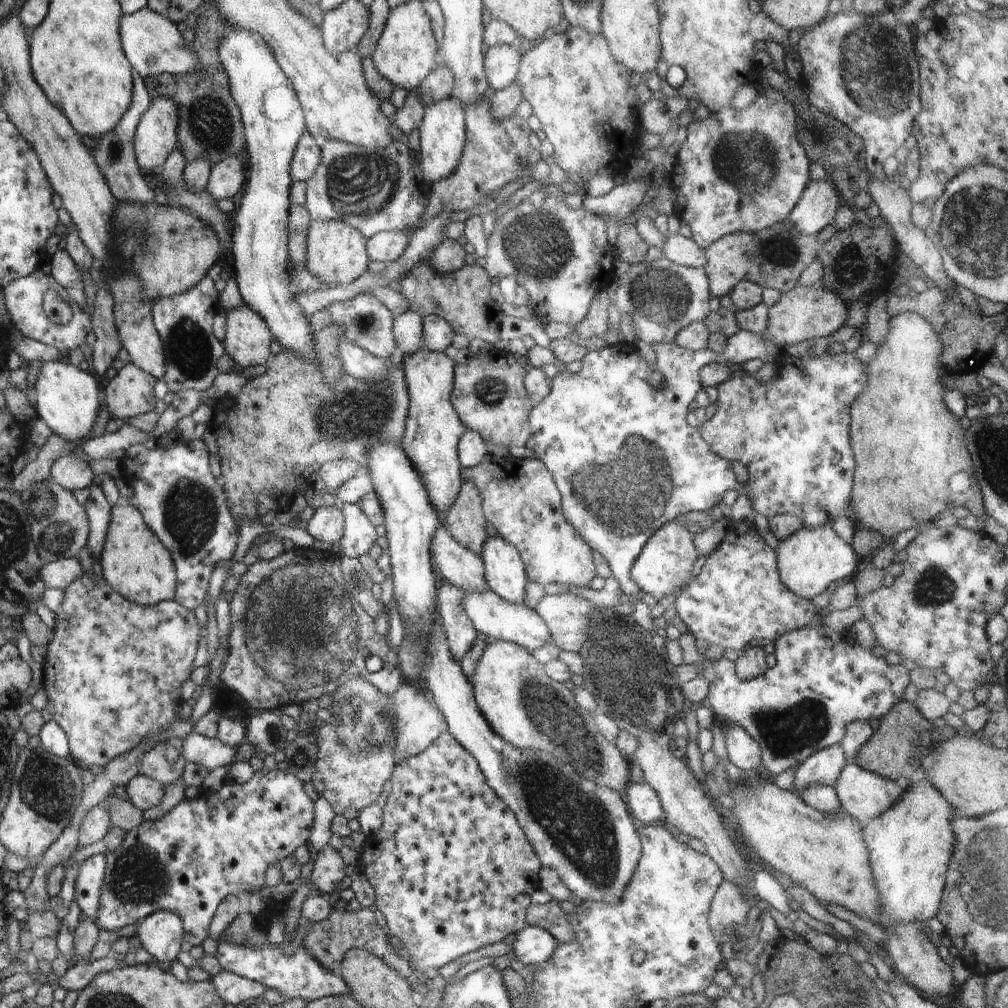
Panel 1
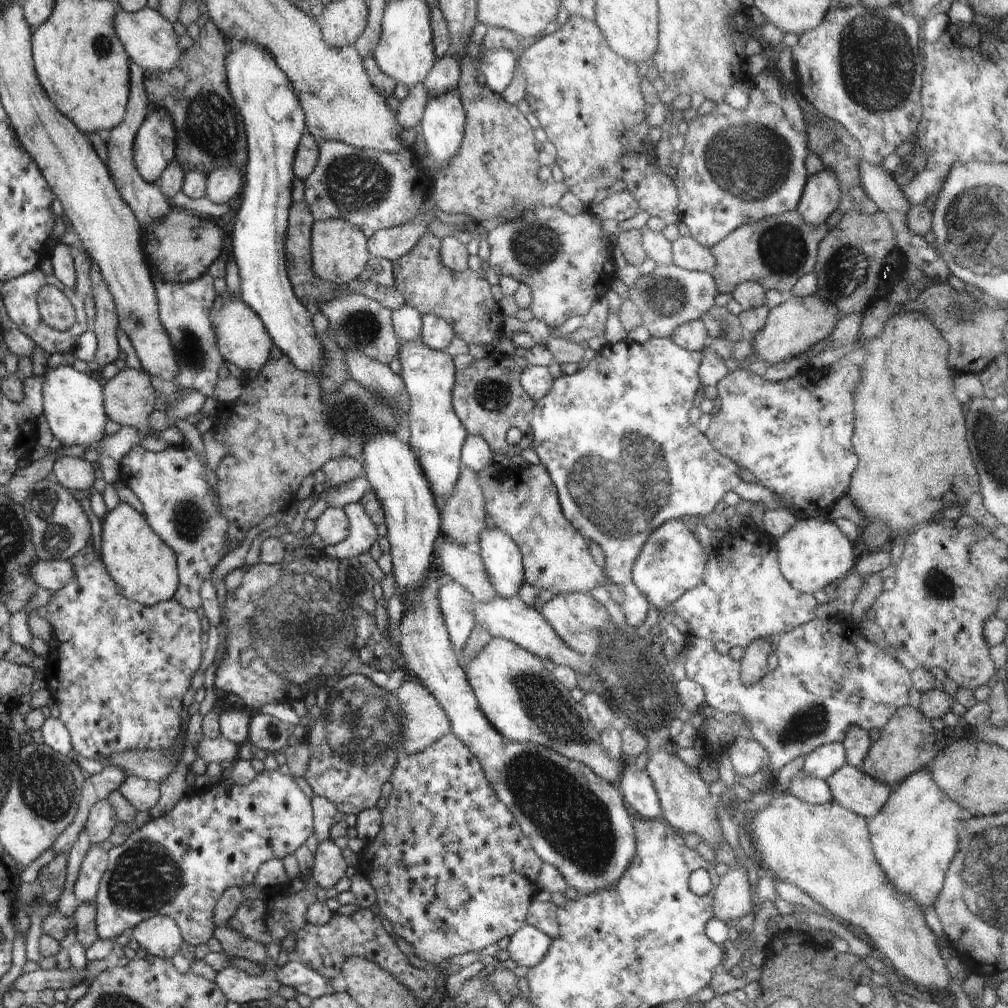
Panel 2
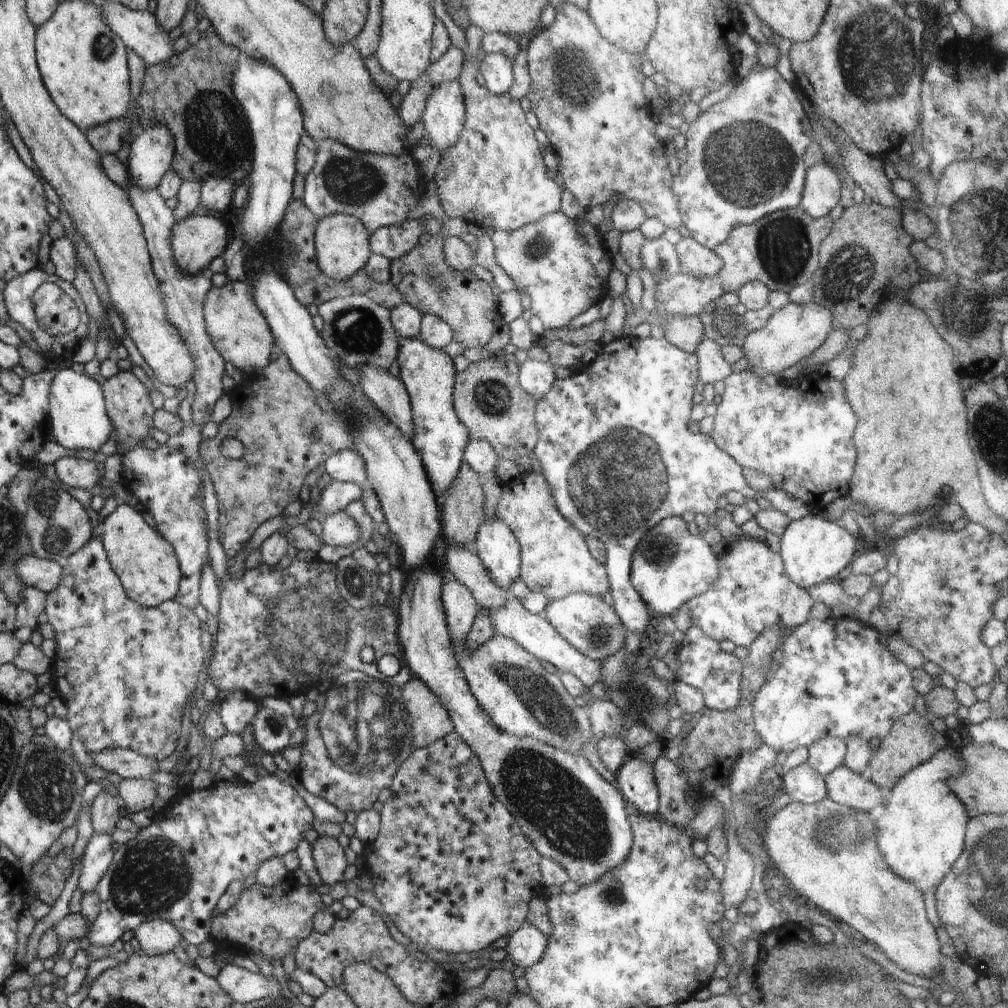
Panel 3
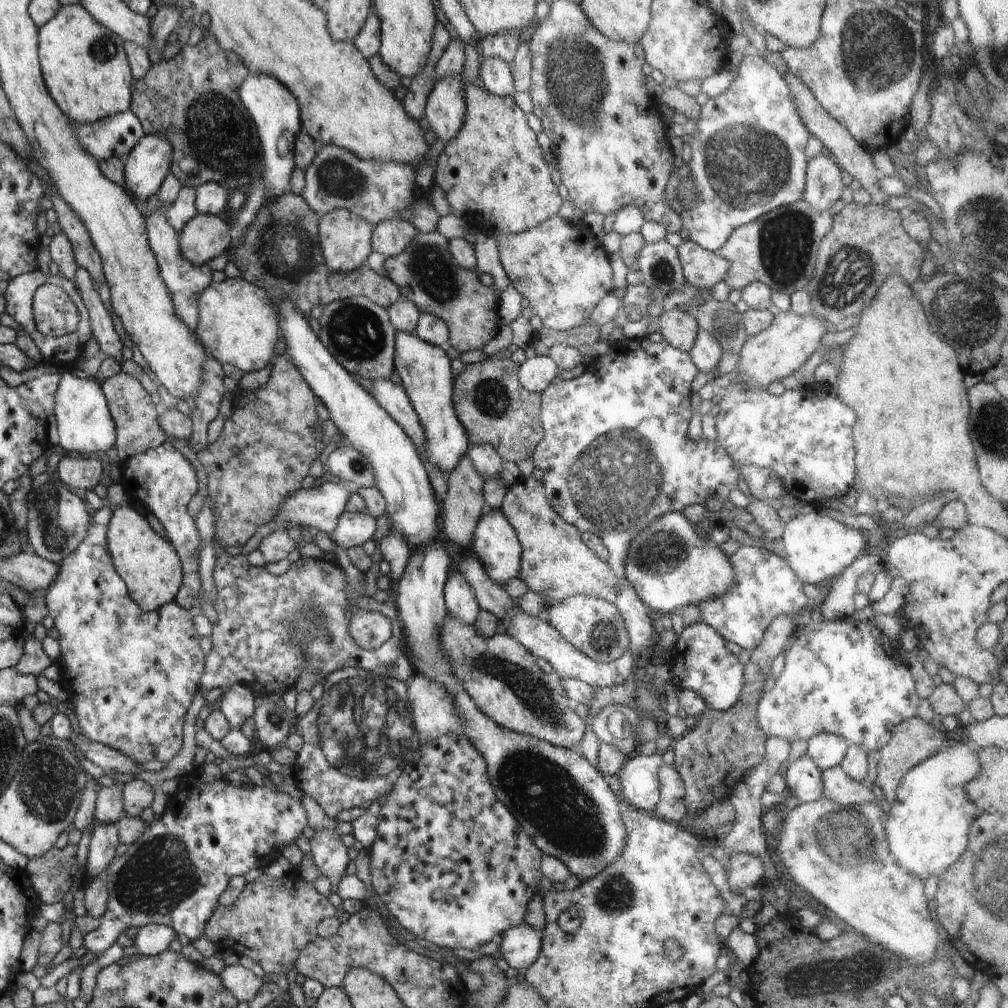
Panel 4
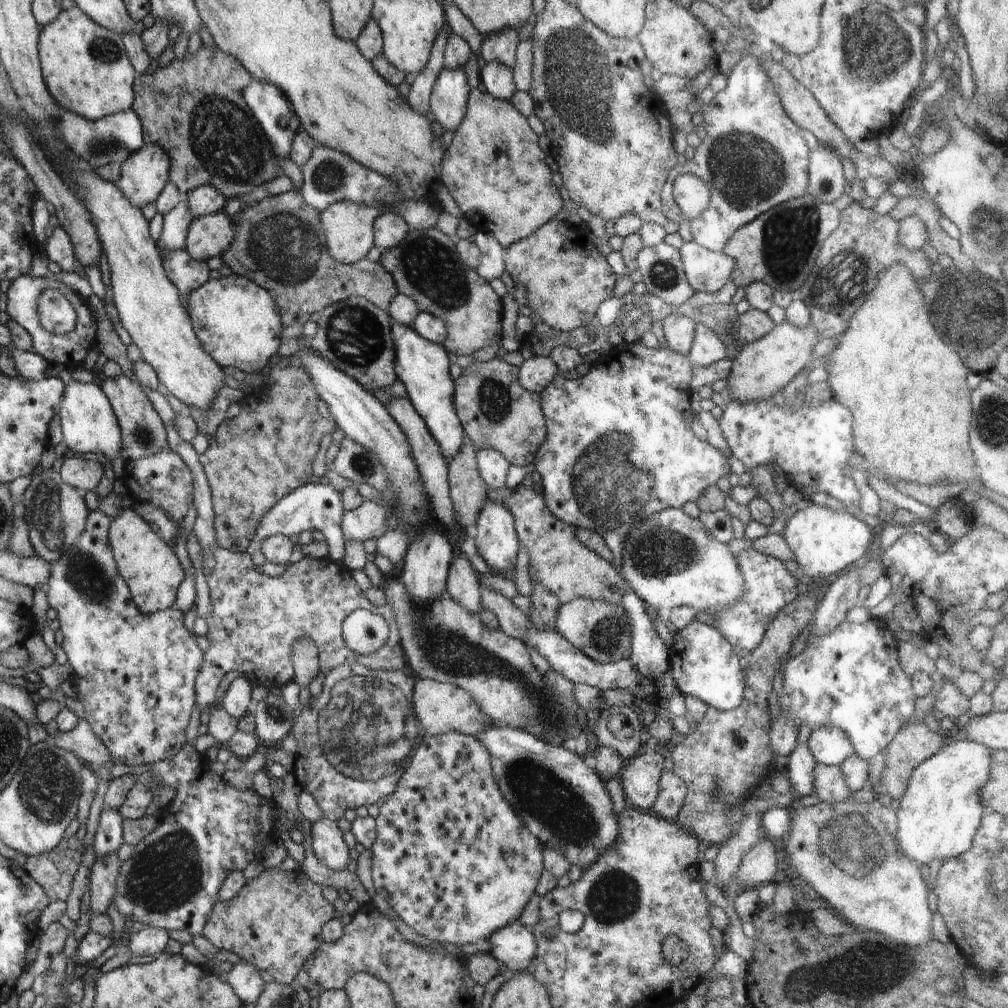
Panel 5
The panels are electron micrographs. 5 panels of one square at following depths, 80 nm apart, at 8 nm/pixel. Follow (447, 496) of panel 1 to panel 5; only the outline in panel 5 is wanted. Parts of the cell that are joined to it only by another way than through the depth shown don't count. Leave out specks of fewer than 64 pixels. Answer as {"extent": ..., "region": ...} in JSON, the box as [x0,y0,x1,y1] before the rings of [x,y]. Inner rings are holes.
{"extent":[391,322,467,461],"region":[[[393,322],[391,328],[395,349],[395,374],[404,383],[408,399],[415,412],[440,448],[440,454],[448,461],[460,452],[467,437],[464,435],[460,420],[453,404],[454,384],[450,375],[450,362],[447,351],[442,345],[432,343],[419,336],[413,328]]]}

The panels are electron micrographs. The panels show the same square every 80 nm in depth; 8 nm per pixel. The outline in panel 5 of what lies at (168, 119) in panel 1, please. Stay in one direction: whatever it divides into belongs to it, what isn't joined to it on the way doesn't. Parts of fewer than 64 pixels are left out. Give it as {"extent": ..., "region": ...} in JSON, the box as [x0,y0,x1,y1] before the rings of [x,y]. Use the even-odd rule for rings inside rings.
{"extent":[117,143,171,209],"region":[[[145,143],[140,151],[132,152],[127,160],[121,164],[122,173],[117,185],[120,191],[126,196],[132,205],[138,209],[152,204],[152,202],[159,199],[163,189],[167,187],[168,180],[170,179],[171,157],[168,152],[157,143]]]}

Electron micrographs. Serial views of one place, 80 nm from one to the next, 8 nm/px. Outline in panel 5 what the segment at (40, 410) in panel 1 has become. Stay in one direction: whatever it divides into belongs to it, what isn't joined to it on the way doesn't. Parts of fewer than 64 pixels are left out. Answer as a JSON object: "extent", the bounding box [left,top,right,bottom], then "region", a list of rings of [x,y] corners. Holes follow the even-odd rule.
{"extent":[60,379,122,461],"region":[[[72,379],[64,386],[63,400],[60,402],[60,418],[64,436],[62,442],[69,450],[75,453],[104,454],[111,461],[120,455],[122,429],[110,404],[103,390],[96,386],[96,382],[85,384]]]}

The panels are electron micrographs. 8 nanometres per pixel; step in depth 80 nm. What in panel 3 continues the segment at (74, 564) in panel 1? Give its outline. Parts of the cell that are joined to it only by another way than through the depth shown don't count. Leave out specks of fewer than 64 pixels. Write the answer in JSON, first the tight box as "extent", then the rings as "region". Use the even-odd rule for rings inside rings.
{"extent":[15,553,63,594],"region":[[[33,553],[24,555],[15,564],[15,571],[24,586],[37,588],[46,594],[54,591],[63,578],[63,565],[41,559]]]}

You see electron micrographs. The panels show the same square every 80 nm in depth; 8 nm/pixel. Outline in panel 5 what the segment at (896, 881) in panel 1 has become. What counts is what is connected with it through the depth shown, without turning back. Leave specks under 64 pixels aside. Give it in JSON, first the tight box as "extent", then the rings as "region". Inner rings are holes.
{"extent":[894,740,994,866],"region":[[[970,740],[946,741],[944,747],[931,758],[918,764],[910,778],[908,786],[902,799],[894,804],[896,820],[896,840],[904,856],[912,860],[916,866],[929,866],[937,859],[940,862],[944,860],[954,860],[967,852],[972,845],[974,834],[980,828],[984,806],[981,802],[982,786],[988,782],[988,772],[990,772],[990,758],[994,751],[983,744]]]}

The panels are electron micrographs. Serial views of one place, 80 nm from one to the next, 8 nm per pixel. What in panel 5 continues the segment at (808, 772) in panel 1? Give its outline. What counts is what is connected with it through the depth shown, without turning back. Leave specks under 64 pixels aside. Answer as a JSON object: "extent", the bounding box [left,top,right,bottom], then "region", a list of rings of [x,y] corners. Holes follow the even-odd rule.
{"extent":[807,726,855,766],"region":[[[831,726],[813,730],[807,746],[817,764],[826,766],[841,766],[842,762],[855,752],[848,736],[840,728]]]}

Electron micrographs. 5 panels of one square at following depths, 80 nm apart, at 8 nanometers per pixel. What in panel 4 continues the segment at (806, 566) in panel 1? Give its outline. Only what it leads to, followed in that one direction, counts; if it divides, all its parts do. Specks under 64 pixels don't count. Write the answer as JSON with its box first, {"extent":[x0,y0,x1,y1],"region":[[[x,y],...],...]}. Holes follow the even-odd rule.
{"extent":[782,507,869,585],"region":[[[810,507],[806,512],[786,520],[782,542],[792,572],[802,583],[820,585],[827,579],[837,578],[854,560],[869,550],[867,536],[866,532],[822,513],[821,508]]]}

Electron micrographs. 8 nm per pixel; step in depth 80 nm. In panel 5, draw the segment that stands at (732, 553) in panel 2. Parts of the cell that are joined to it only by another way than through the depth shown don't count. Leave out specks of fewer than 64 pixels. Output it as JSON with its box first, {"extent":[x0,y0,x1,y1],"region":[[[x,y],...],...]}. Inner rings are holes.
{"extent":[712,547,800,652],"region":[[[753,547],[741,552],[736,557],[736,562],[744,578],[744,596],[732,608],[712,612],[712,626],[732,644],[732,647],[752,652],[760,646],[766,628],[778,612],[790,602],[798,600],[797,586],[800,576],[790,574],[784,561],[756,552]]]}

